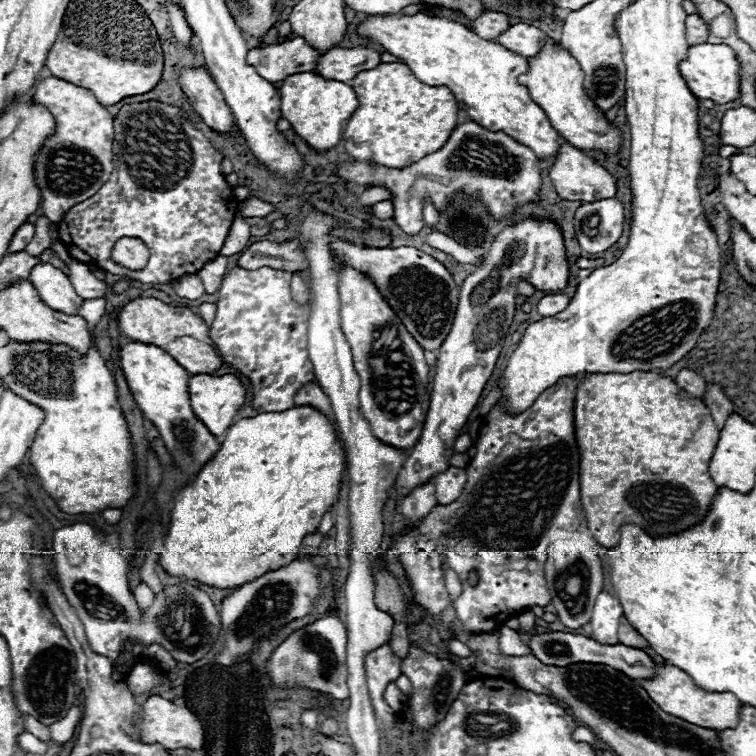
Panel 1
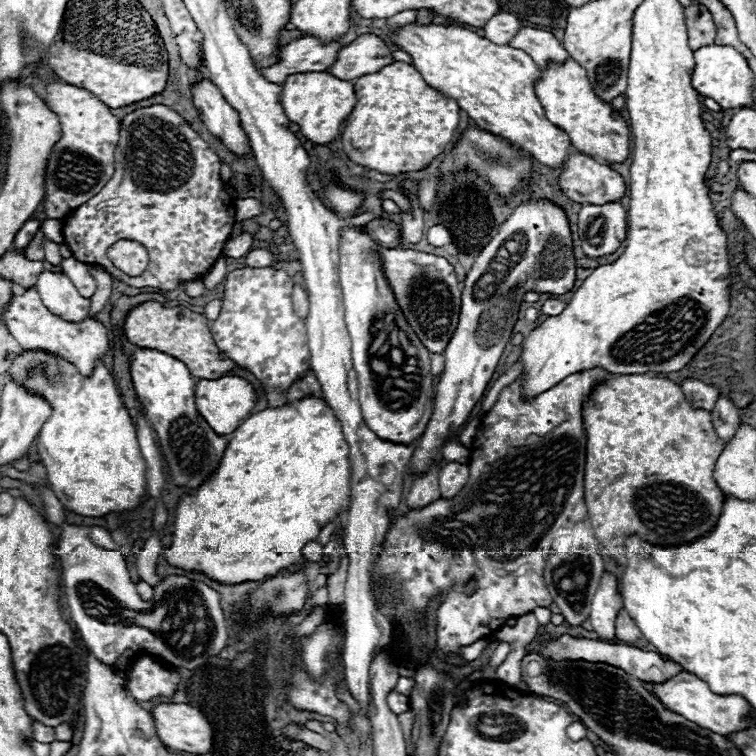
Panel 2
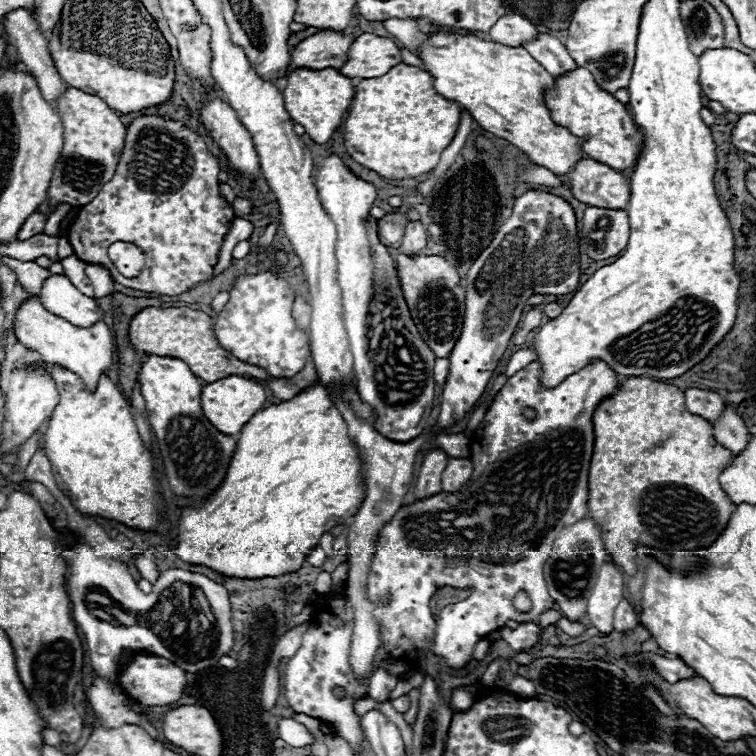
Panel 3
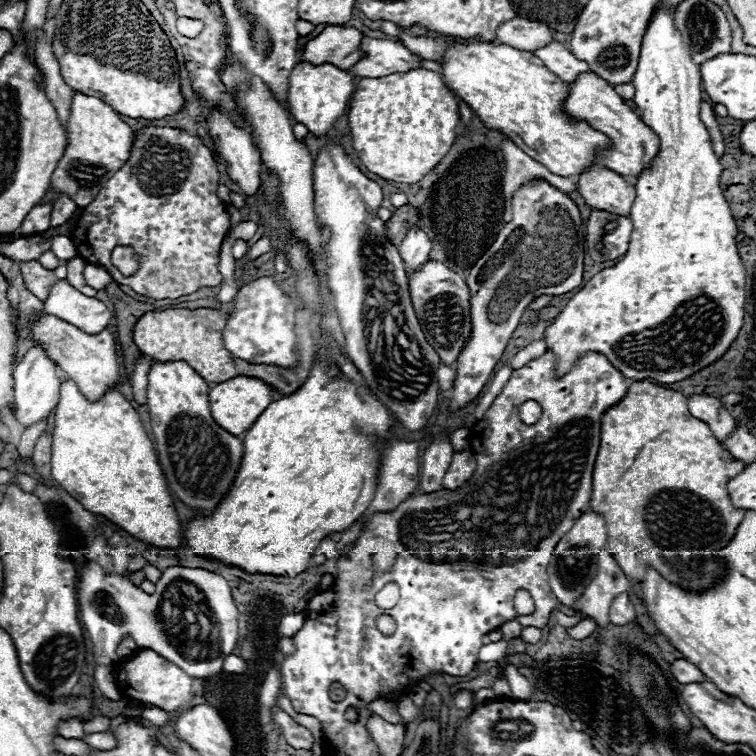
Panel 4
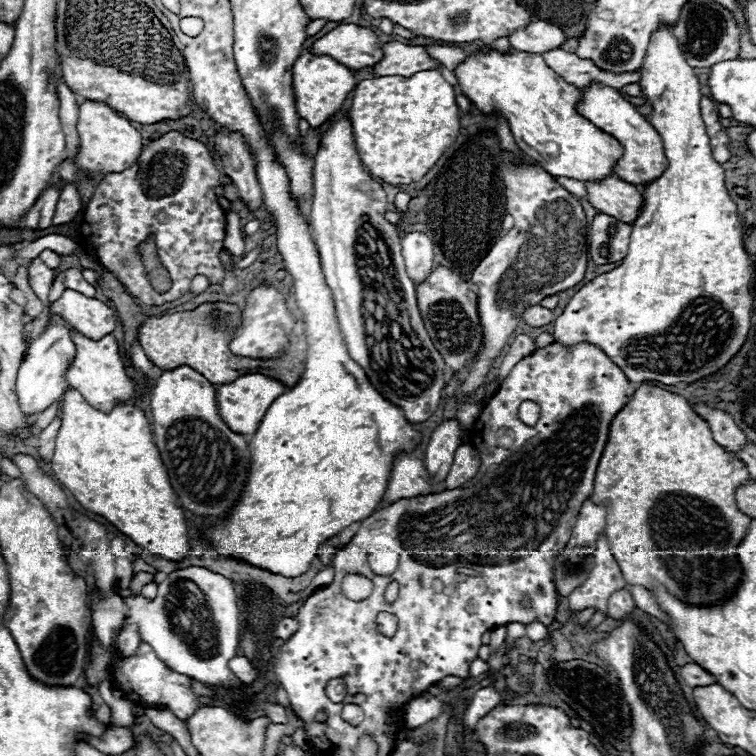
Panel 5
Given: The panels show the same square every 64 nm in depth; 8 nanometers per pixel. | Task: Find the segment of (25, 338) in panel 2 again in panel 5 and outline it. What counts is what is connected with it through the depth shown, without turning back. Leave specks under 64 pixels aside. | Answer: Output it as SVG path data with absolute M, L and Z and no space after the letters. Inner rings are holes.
M72 330L70 336L76 346L76 356L66 374L70 378L68 384L72 388L76 388L86 398L88 404L92 404L94 408L100 408L100 410L110 410L116 400L130 402L134 396L138 396L138 398L142 396L142 390L138 388L138 384L132 382L124 370L120 350L118 350L118 344L112 334L108 334L100 340L92 340L92 338L86 338L84 334L80 334L78 330Z

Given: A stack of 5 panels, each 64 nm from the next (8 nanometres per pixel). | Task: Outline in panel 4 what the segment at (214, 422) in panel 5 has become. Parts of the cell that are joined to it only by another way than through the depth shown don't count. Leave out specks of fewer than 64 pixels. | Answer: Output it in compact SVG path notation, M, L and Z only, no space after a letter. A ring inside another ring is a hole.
M152 360L146 406L150 412L156 452L170 490L192 508L214 510L234 480L242 458L242 440L212 420L208 408L208 382L182 360Z

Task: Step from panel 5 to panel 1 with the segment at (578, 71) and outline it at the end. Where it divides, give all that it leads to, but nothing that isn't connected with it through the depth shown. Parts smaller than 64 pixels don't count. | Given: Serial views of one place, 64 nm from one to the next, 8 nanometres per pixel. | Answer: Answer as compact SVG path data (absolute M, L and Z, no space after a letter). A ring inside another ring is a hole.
M516 22L516 24L510 24L508 30L504 30L496 42L516 54L522 54L522 56L534 56L538 50L540 50L540 40L544 38L546 34L540 32L538 28L534 26L528 26L524 22Z

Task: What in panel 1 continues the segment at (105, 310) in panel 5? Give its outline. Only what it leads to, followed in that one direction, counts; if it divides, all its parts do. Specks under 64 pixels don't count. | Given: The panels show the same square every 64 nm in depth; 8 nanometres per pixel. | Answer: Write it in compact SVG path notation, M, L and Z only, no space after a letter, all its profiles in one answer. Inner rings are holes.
M40 262L30 270L30 282L38 290L38 296L44 300L44 304L54 310L76 314L82 304L82 298L74 292L68 276L48 262Z

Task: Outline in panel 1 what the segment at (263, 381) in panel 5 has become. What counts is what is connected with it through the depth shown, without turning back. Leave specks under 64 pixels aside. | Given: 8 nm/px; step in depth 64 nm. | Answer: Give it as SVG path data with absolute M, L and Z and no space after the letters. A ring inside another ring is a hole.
M192 374L188 392L194 416L212 434L224 434L234 424L234 414L244 404L246 396L246 388L232 374Z

